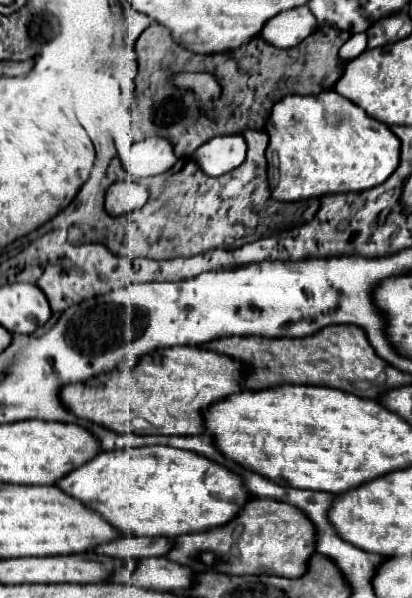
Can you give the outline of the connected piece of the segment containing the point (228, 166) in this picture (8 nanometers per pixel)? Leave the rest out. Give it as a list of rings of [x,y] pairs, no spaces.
[[[225,135],[225,137],[213,137],[205,145],[201,145],[195,151],[195,161],[211,177],[225,175],[233,171],[239,163],[245,159],[247,145],[241,135]]]

